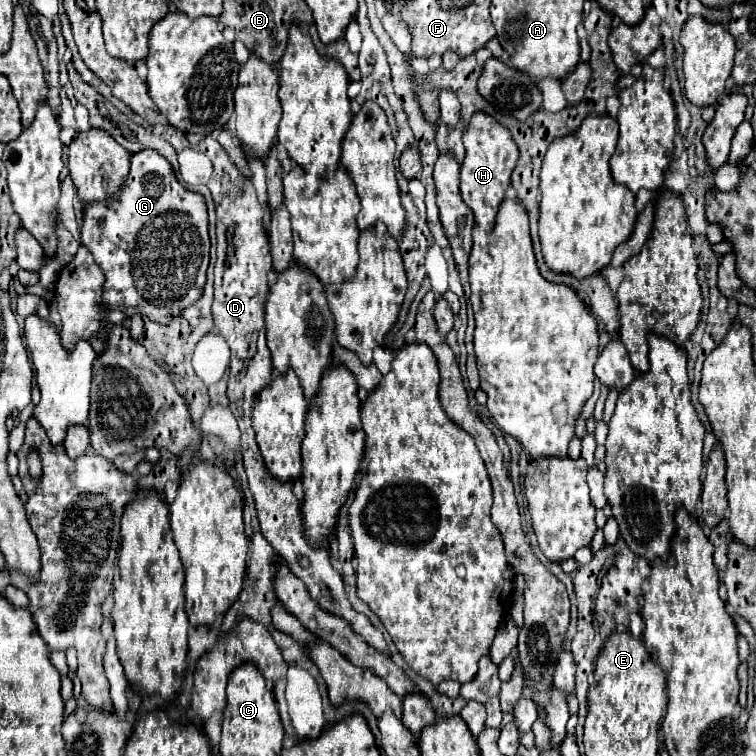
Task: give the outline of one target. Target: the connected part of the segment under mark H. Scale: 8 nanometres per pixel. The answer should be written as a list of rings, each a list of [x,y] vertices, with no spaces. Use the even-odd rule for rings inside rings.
[[[484,112],[474,114],[470,126],[464,132],[464,146],[466,158],[460,172],[460,196],[464,204],[474,212],[476,224],[482,226],[486,232],[492,232],[496,212],[504,200],[504,192],[510,186],[512,170],[518,162],[518,148],[510,132]]]

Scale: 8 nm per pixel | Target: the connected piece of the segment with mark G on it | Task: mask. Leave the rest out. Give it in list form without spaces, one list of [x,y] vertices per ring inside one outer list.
[[[140,150],[130,158],[130,174],[122,190],[106,202],[88,204],[82,218],[82,244],[106,274],[104,302],[112,308],[132,306],[142,316],[166,324],[184,308],[192,306],[204,290],[208,268],[208,212],[202,194],[186,190],[170,166],[156,150]]]

